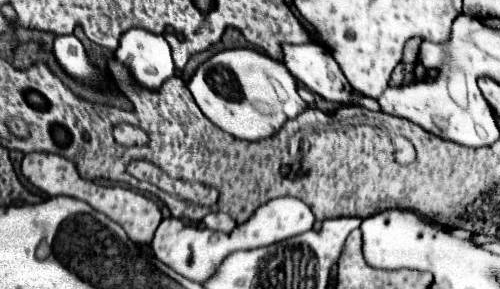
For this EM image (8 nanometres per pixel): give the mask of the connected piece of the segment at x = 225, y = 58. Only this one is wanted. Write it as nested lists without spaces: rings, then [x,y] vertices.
[[[230,48],[208,58],[190,78],[192,92],[204,116],[240,140],[262,140],[276,134],[286,120],[306,110],[306,102],[296,92],[296,80],[286,66],[250,48]]]

